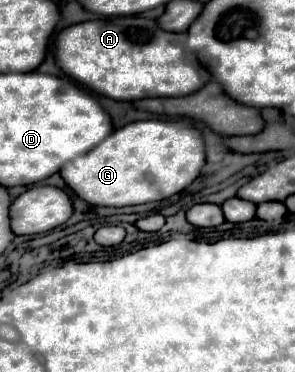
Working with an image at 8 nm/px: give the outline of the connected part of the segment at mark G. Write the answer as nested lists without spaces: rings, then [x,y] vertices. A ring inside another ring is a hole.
[[[134,121],[128,123],[86,155],[80,155],[60,169],[66,185],[88,205],[126,207],[166,199],[186,189],[206,163],[204,141],[186,121]]]

